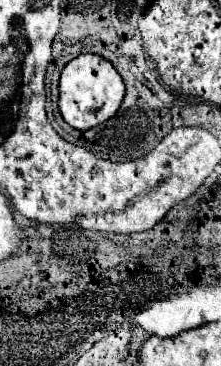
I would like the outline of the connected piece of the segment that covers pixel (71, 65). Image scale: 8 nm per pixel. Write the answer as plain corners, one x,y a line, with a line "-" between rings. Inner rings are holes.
82,54
70,60
60,76
60,114
76,130
90,130
112,118
124,98
124,82
116,68
96,54

